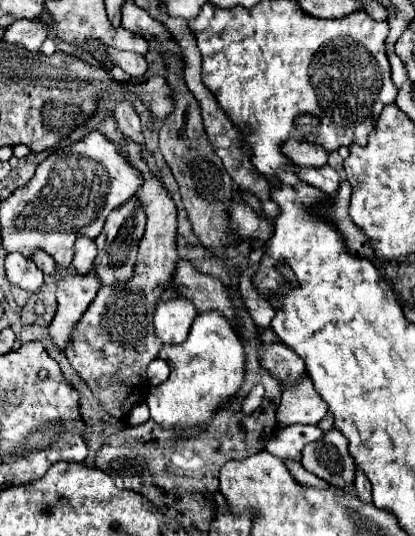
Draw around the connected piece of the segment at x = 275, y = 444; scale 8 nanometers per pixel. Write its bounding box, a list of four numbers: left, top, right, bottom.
[266,424,322,460]

